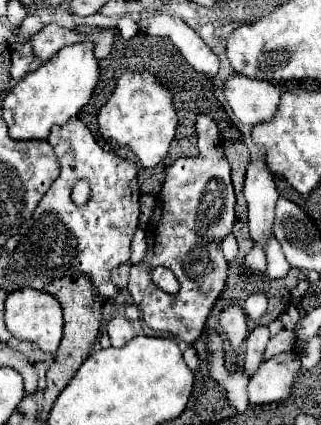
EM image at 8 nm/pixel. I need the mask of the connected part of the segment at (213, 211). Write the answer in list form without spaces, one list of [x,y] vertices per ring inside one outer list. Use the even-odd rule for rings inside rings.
[[[199,115],[198,121],[194,125],[194,131],[196,131],[194,157],[178,157],[176,161],[172,161],[166,167],[166,177],[164,177],[164,183],[162,183],[162,191],[158,193],[156,209],[152,213],[150,225],[146,227],[148,251],[146,251],[146,257],[140,265],[130,267],[130,281],[128,281],[128,291],[130,291],[132,299],[138,303],[140,311],[142,311],[142,317],[144,317],[144,323],[150,329],[172,333],[174,337],[182,339],[188,345],[192,345],[202,335],[204,323],[206,323],[218,295],[224,289],[224,283],[226,283],[226,277],[228,277],[228,263],[222,255],[220,241],[228,233],[232,233],[234,203],[236,203],[234,189],[232,189],[232,179],[230,179],[230,165],[224,157],[222,139],[220,139],[216,123],[208,115]],[[158,265],[164,265],[164,267],[172,269],[176,273],[176,277],[180,279],[182,287],[176,295],[164,293],[152,281],[148,267],[158,267]]]

